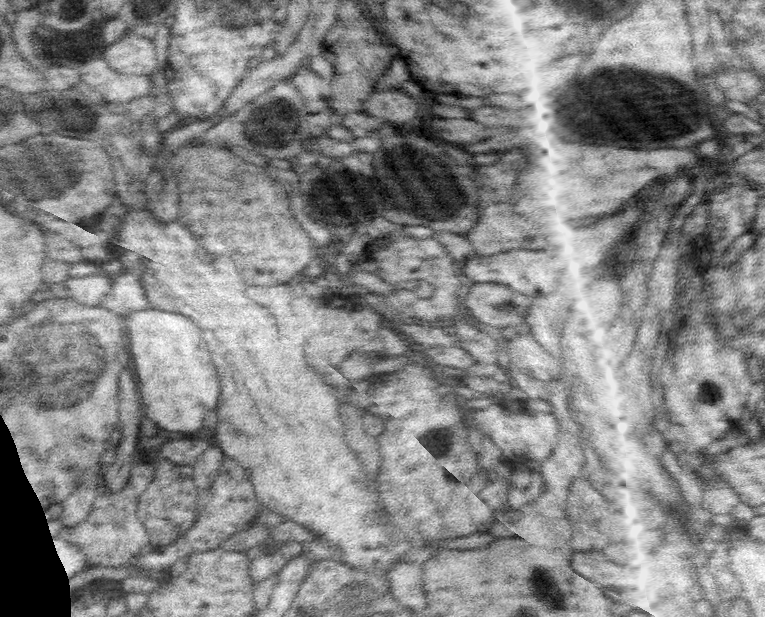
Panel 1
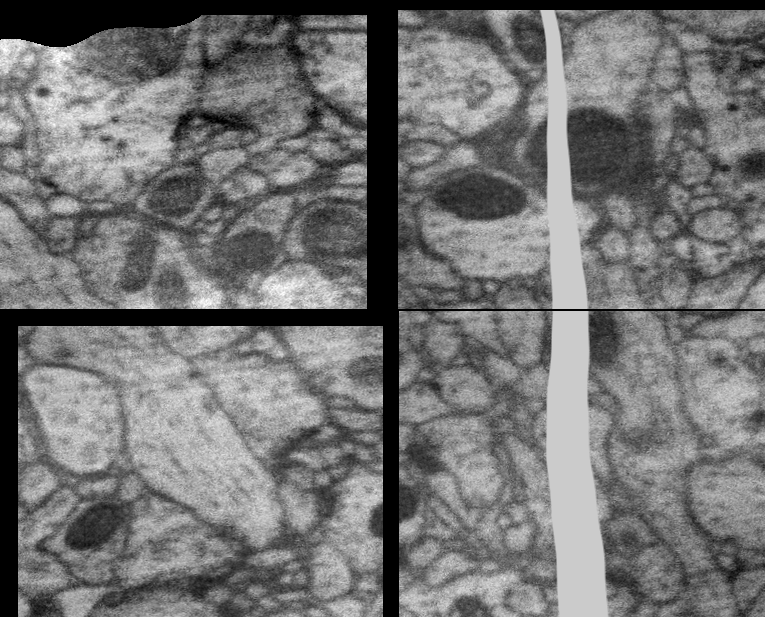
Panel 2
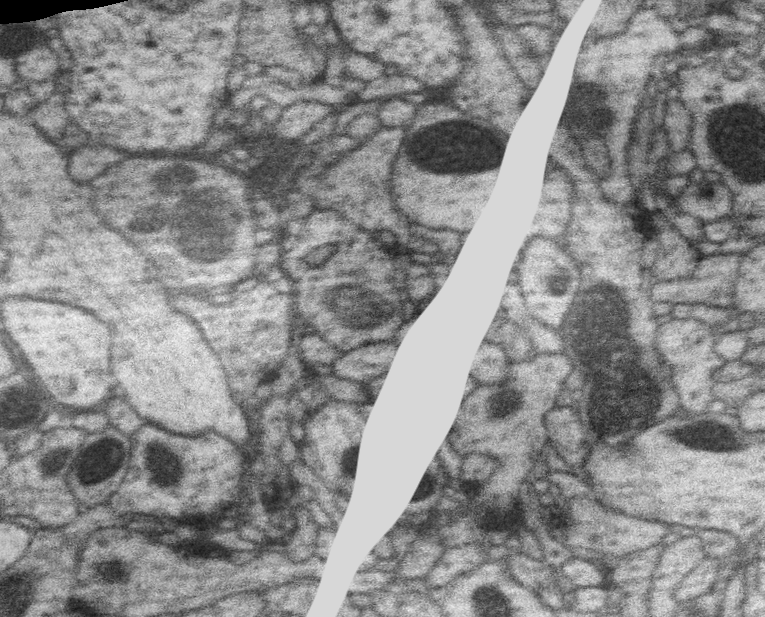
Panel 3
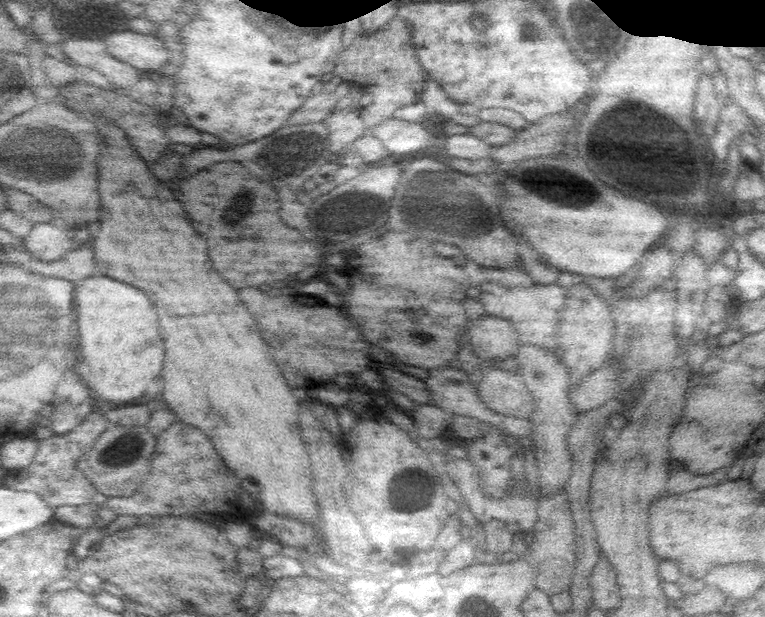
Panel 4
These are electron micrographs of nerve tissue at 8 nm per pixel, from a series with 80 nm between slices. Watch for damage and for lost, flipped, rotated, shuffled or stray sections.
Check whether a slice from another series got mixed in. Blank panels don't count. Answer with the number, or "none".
none

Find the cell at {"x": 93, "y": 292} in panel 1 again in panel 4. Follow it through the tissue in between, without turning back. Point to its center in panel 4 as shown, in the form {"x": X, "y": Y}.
{"x": 47, "y": 243}

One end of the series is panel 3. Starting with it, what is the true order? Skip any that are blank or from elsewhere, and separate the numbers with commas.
3, 2, 4, 1

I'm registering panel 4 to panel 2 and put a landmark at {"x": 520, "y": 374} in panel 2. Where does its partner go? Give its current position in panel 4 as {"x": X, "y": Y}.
{"x": 565, "y": 379}

